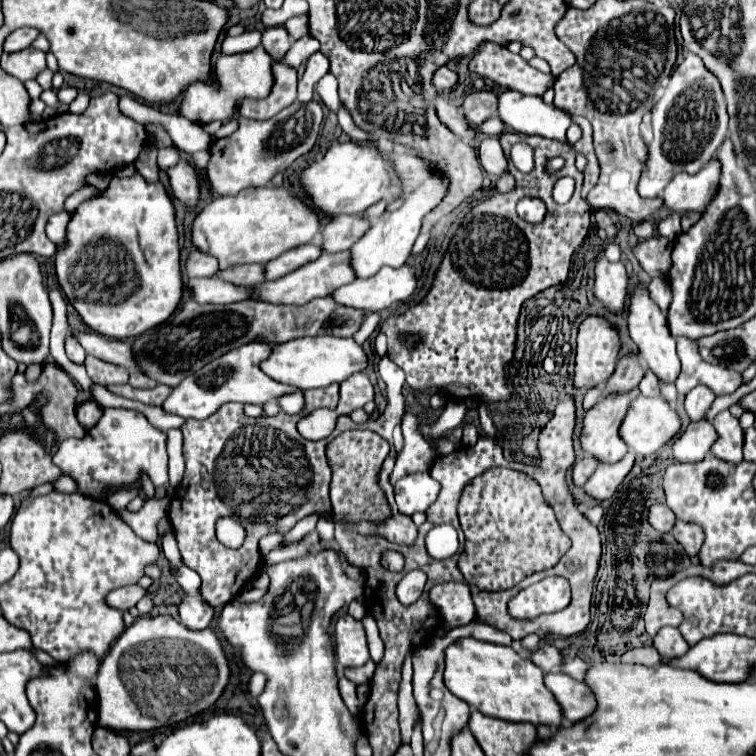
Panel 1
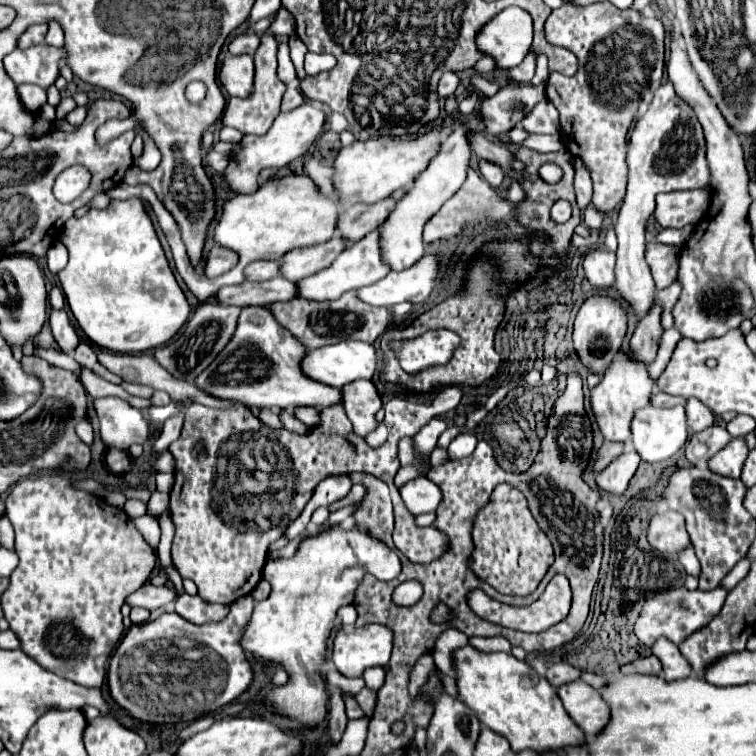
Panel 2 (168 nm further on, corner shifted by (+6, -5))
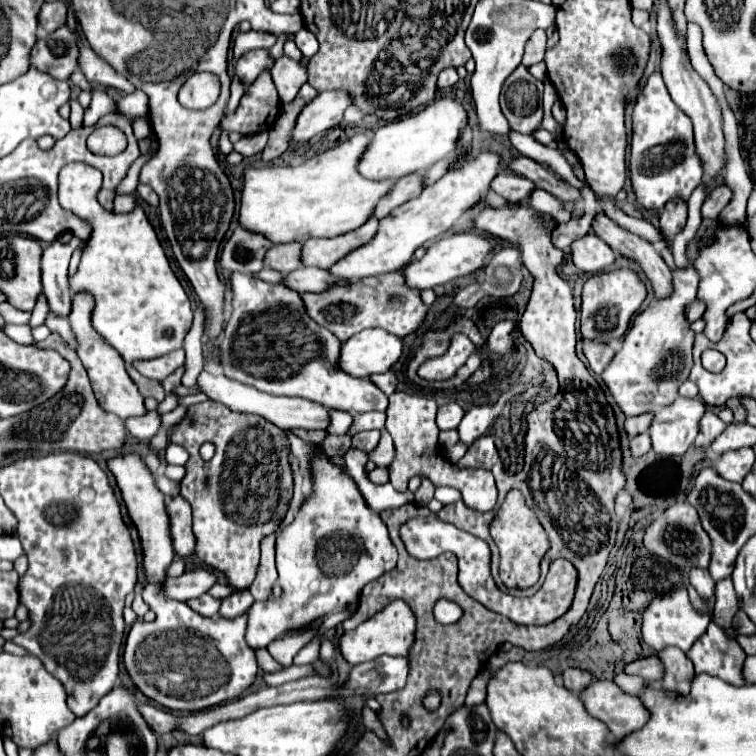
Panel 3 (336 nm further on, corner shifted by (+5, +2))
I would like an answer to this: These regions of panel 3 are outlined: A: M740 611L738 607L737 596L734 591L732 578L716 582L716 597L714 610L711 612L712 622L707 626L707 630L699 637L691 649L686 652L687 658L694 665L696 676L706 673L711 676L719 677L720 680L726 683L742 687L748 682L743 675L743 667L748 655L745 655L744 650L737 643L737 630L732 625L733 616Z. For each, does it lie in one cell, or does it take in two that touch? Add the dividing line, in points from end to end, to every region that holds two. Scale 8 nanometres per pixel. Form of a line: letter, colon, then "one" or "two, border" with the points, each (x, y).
A: two, border (711, 622), (714, 622), (726, 636), (735, 638)

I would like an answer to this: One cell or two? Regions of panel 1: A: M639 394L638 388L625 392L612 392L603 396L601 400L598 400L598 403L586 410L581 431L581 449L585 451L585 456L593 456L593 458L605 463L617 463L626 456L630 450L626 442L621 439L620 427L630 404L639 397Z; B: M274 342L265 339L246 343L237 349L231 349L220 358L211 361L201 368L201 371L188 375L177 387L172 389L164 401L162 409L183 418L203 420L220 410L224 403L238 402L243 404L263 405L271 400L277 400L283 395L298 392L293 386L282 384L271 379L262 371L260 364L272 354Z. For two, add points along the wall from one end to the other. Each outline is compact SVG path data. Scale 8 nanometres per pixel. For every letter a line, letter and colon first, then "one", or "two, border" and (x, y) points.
A: one
B: one

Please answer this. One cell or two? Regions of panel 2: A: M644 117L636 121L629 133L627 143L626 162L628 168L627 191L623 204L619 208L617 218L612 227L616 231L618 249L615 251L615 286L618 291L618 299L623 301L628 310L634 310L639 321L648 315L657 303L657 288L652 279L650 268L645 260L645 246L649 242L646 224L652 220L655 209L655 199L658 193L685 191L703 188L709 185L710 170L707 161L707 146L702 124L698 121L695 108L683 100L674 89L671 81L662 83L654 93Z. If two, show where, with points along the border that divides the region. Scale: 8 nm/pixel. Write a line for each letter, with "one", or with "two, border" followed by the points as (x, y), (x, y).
A: one

